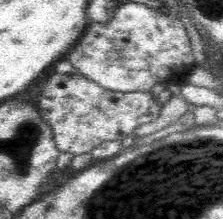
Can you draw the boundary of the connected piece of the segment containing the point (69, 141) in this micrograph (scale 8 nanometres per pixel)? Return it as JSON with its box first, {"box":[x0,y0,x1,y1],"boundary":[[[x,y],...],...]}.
{"box":[38,74,162,155],"boundary":[[[57,74],[45,82],[38,98],[42,119],[54,131],[54,141],[60,152],[79,155],[90,153],[106,140],[124,140],[135,128],[156,120],[162,105],[156,100],[157,91],[118,92],[106,89],[82,74]]]}

